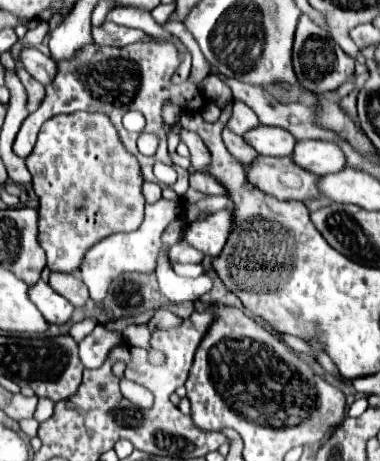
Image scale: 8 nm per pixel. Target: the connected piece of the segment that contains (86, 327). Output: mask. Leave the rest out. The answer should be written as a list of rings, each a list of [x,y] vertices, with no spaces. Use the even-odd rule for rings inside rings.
[[[86,318],[86,320],[78,322],[76,326],[74,326],[74,322],[72,322],[72,324],[70,324],[70,334],[72,334],[72,338],[80,344],[80,342],[96,328],[96,324],[98,324],[96,318]]]

